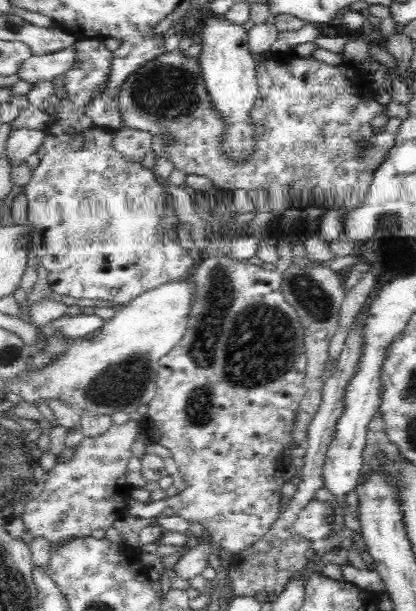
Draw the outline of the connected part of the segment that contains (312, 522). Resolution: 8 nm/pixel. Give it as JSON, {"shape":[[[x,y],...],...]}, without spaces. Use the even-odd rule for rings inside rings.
{"shape":[[[311,499],[294,520],[294,529],[308,542],[325,539],[331,532],[331,512],[333,507],[327,501]]]}

